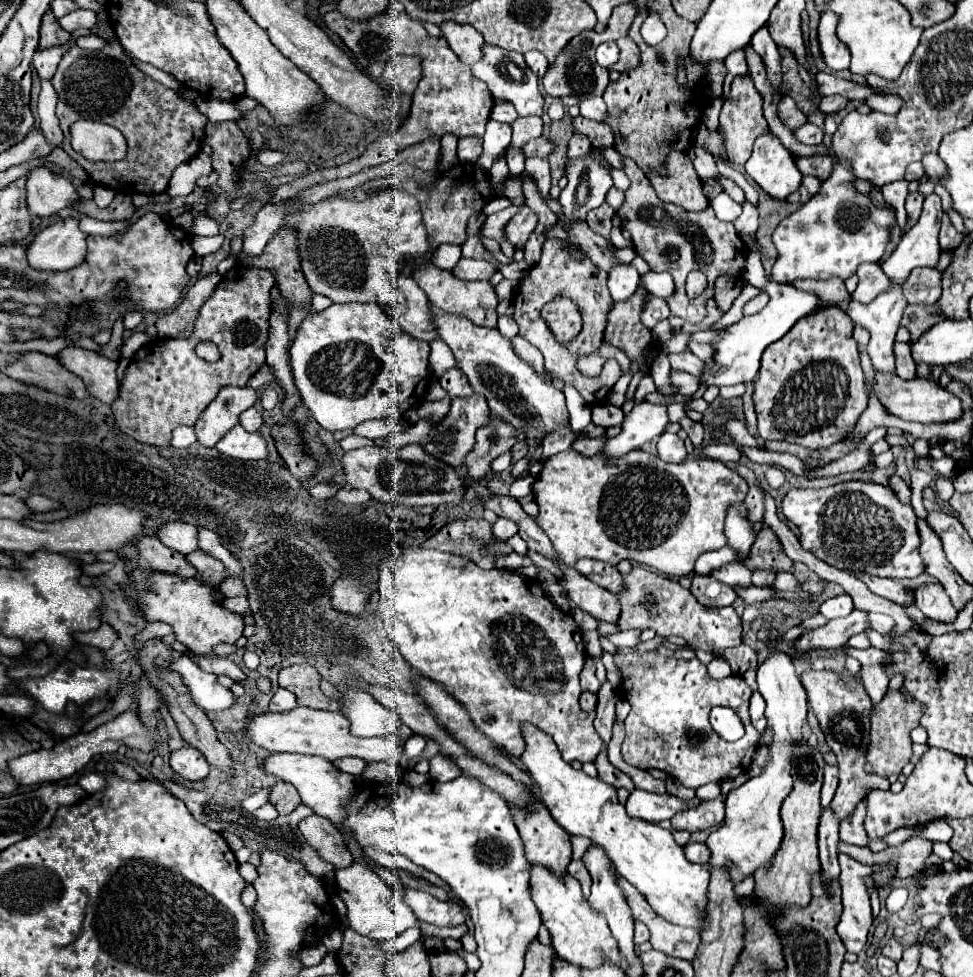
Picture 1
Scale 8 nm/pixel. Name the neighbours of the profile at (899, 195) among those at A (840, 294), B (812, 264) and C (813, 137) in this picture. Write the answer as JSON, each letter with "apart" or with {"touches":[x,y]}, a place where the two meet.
{"A":"apart","B":{"touches":[895,214]},"C":"apart"}

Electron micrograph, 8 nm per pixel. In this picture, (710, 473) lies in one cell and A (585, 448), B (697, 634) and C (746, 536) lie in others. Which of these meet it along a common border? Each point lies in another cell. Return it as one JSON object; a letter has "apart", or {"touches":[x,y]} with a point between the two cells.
{"A":{"touches":[581,454]},"B":{"touches":[654,571]},"C":{"touches":[725,520]}}

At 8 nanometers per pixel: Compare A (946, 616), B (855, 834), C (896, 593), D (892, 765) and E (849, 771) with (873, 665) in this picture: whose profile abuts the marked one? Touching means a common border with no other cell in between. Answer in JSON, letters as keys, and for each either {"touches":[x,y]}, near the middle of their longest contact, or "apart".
{"A":"apart","B":"apart","C":"apart","D":{"touches":[881,698]},"E":{"touches":[865,690]}}

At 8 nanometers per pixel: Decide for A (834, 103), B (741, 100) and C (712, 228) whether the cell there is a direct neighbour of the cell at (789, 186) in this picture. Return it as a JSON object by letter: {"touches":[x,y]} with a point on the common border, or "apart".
{"A":"apart","B":{"touches":[752,148]},"C":"apart"}

